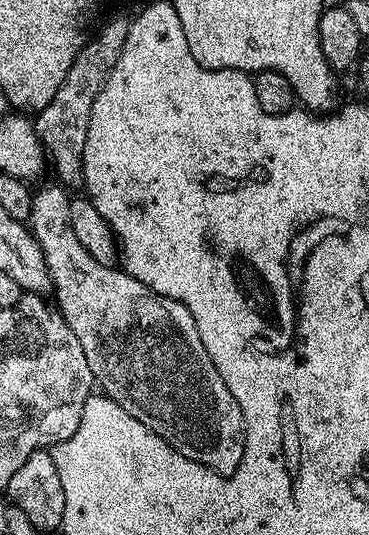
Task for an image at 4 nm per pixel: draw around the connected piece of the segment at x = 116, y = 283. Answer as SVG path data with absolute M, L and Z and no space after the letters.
M40 184L40 189L34 190L29 228L45 255L57 312L81 342L96 386L125 407L133 419L141 419L149 431L168 441L177 452L185 455L185 459L193 459L222 477L233 475L245 455L247 442L243 408L233 399L229 387L225 387L225 379L217 375L217 367L213 367L213 359L209 359L209 351L205 351L205 343L201 343L201 335L197 335L197 323L193 323L189 307L177 299L157 295L157 291L145 287L145 283L133 279L122 268L97 263L97 259L81 247L73 223L69 221L71 197L68 190L62 184L54 184Z

